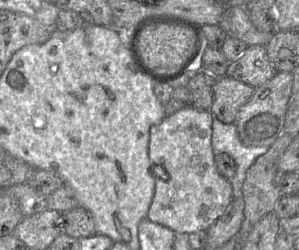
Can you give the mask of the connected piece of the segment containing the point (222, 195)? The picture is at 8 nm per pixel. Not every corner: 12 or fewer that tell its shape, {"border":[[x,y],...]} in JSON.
{"border":[[210,110],[151,127],[150,221],[207,231],[235,189],[219,173]]}

